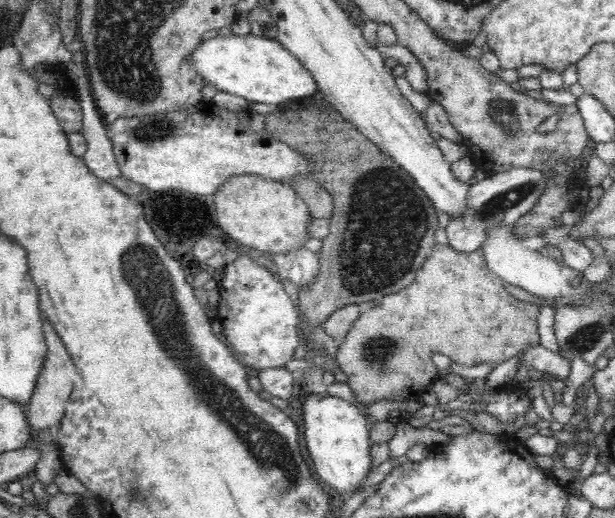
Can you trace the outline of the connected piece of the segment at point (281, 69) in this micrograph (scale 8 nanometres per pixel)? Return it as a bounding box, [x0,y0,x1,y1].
[189,35,318,104]

